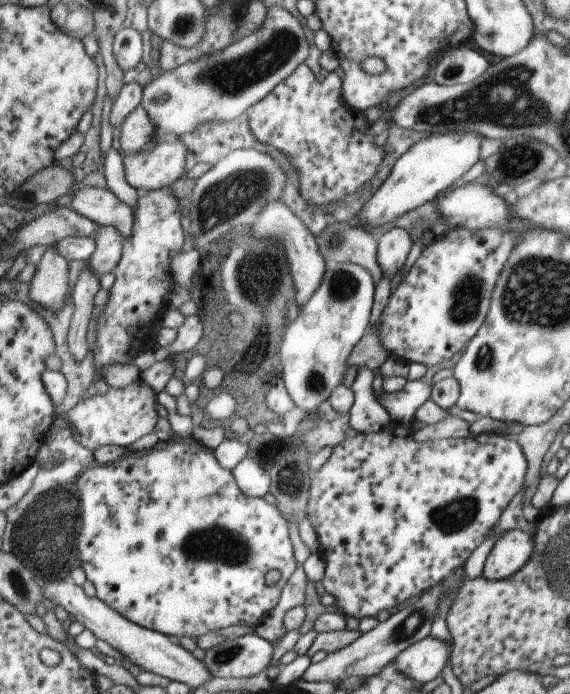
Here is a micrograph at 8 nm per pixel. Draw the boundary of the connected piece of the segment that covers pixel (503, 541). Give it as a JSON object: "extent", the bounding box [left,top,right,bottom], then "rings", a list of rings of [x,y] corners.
{"extent":[483,529,533,580],"rings":[[[520,529],[506,531],[491,549],[483,569],[483,575],[490,580],[508,579],[518,572],[532,553],[533,536]]]}

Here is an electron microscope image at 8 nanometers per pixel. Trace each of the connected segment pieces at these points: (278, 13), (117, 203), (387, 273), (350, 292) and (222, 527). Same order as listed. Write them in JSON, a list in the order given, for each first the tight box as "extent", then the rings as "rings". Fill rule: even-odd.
[{"extent":[141,7,308,144],"rings":[[[272,7],[252,34],[214,54],[159,74],[144,86],[141,102],[155,126],[155,144],[164,134],[180,136],[201,124],[225,123],[248,112],[304,63],[308,48],[304,28],[296,17],[285,8]]]},{"extent":[71,184,134,238],"rings":[[[86,184],[80,186],[71,201],[71,208],[78,214],[93,220],[102,227],[114,227],[123,238],[128,238],[134,222],[132,206],[122,202],[110,189],[89,187]]]},{"extent":[377,226,413,281],"rings":[[[390,226],[377,242],[377,261],[382,274],[390,281],[404,266],[413,242],[409,233]]]},{"extent":[280,263,375,412],"rings":[[[326,263],[322,282],[316,292],[307,300],[297,317],[285,330],[282,348],[280,348],[280,368],[282,379],[296,406],[308,412],[314,412],[330,396],[336,386],[343,383],[344,372],[348,367],[348,357],[354,346],[366,334],[371,320],[375,295],[375,280],[369,270],[352,263]]]},{"extent":[76,442,296,638],"rings":[[[170,442],[165,448],[157,448],[150,452],[140,454],[126,454],[116,462],[105,465],[94,464],[81,472],[76,479],[76,486],[82,500],[82,528],[78,538],[78,558],[81,567],[86,573],[87,580],[96,589],[96,596],[104,601],[124,618],[143,626],[147,629],[176,636],[176,638],[193,638],[206,632],[214,632],[234,625],[248,625],[257,628],[266,624],[267,614],[278,604],[281,592],[286,586],[287,580],[296,570],[293,546],[288,536],[288,525],[285,516],[276,505],[268,504],[262,497],[249,497],[245,495],[236,484],[233,472],[222,468],[213,450],[200,445],[199,442]]]}]

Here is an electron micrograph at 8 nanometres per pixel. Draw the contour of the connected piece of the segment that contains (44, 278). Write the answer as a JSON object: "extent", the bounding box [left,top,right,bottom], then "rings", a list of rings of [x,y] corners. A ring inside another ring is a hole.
{"extent":[30,245,68,311],"rings":[[[54,245],[48,247],[30,282],[30,298],[36,304],[57,311],[68,292],[68,261]]]}

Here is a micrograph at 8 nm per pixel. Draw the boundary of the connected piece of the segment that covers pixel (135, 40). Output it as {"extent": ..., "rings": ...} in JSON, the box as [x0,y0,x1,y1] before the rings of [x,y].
{"extent":[113,26,143,73],"rings":[[[123,26],[113,38],[113,53],[118,66],[125,73],[143,66],[143,40],[140,33]]]}

